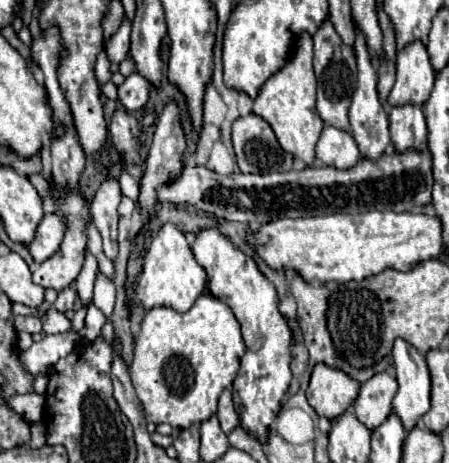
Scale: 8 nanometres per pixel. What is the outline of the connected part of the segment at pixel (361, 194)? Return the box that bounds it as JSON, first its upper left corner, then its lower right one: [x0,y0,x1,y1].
[159,148,433,224]

